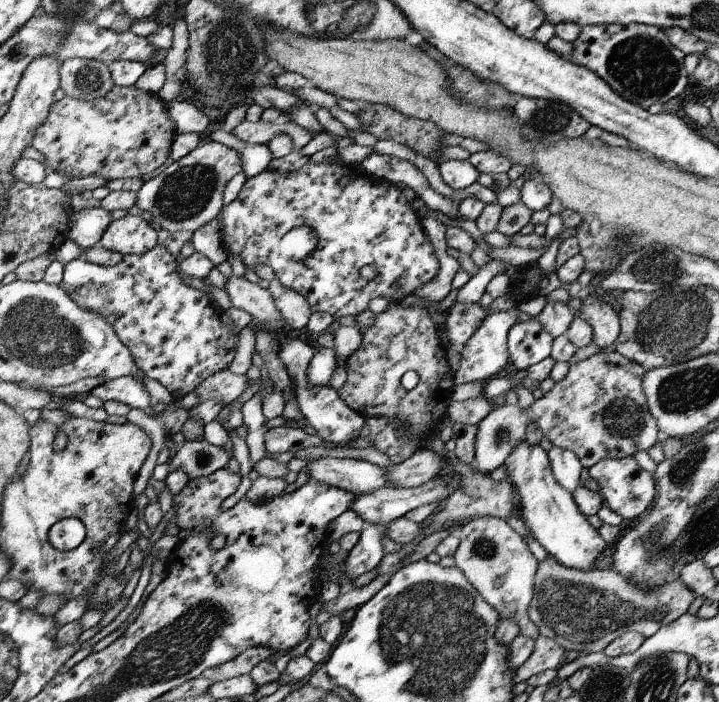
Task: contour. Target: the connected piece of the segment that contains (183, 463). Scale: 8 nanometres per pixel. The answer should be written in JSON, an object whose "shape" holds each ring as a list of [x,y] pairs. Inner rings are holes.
{"shape":[[[206,440],[185,441],[171,458],[169,470],[181,468],[190,479],[197,479],[224,468],[230,459],[224,447],[212,445]]]}

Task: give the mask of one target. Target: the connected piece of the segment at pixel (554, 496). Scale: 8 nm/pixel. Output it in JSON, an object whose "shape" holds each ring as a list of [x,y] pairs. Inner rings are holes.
{"shape":[[[520,441],[505,458],[506,472],[520,495],[521,519],[550,557],[571,569],[592,569],[606,546],[605,540],[578,510],[572,493],[554,478],[549,456],[541,445]]]}

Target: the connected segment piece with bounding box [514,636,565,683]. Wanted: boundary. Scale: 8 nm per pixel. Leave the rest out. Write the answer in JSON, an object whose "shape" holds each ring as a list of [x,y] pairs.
{"shape":[[[538,636],[535,640],[535,649],[528,660],[521,664],[515,672],[515,682],[527,680],[533,674],[544,670],[558,670],[564,663],[563,654],[565,648],[560,646],[555,640]]]}

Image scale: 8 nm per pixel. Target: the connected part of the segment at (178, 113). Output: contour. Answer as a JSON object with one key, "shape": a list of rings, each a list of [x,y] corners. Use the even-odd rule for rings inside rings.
{"shape":[[[170,101],[169,115],[174,118],[178,132],[197,132],[199,135],[206,132],[208,124],[212,121],[202,111],[197,103],[190,101]]]}

